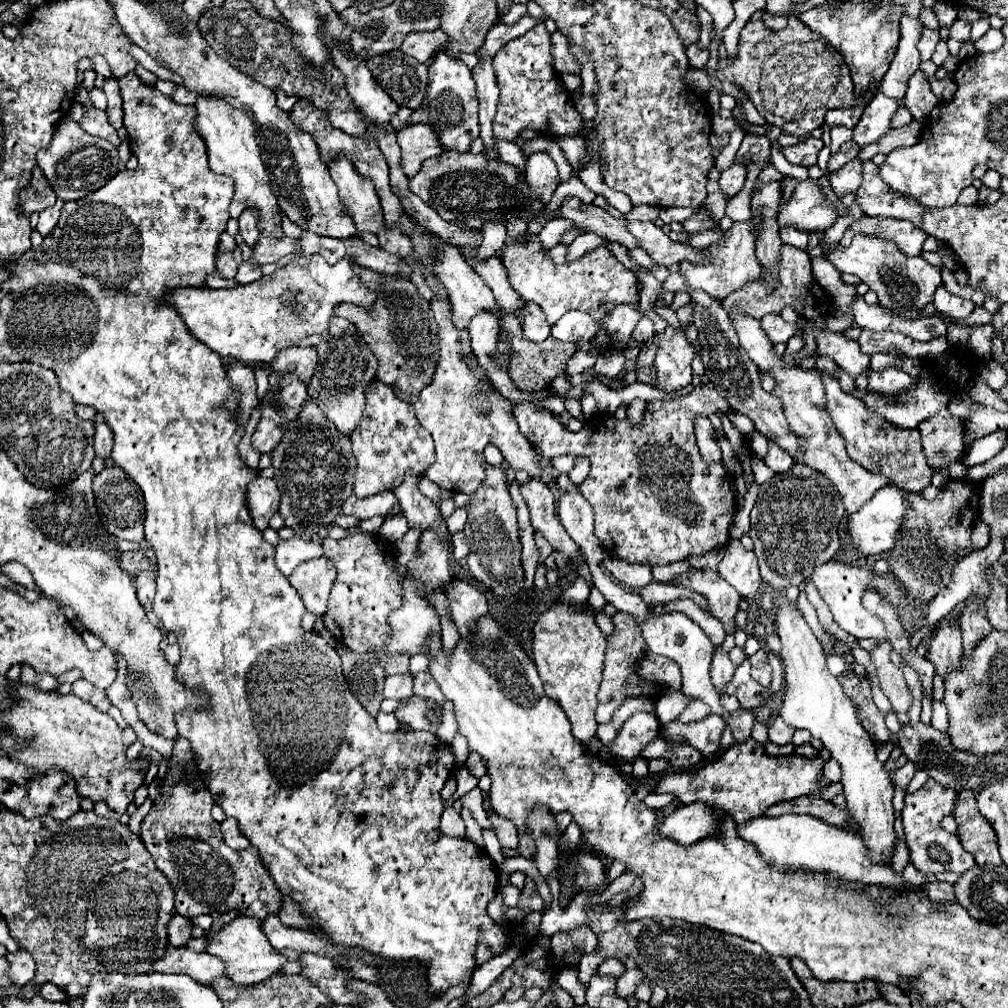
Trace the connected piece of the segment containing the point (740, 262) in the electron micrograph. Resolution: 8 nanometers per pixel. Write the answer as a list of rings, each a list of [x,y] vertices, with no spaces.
[[[748,221],[746,223],[734,223],[720,243],[712,243],[704,251],[712,251],[712,259],[716,259],[716,263],[696,265],[696,263],[684,259],[684,261],[680,261],[680,275],[684,277],[688,287],[702,289],[718,301],[722,301],[730,293],[738,291],[742,285],[754,281],[756,275],[760,275],[760,263],[758,263],[756,253],[754,253],[752,223],[748,223]]]

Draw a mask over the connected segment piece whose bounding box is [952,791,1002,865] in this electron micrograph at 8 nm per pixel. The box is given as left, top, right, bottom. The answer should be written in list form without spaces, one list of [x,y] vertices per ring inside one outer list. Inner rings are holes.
[[[960,791],[956,797],[956,807],[952,817],[958,823],[958,839],[962,847],[976,859],[976,863],[1000,865],[1000,853],[996,843],[996,833],[992,825],[976,809],[976,799],[972,791]]]

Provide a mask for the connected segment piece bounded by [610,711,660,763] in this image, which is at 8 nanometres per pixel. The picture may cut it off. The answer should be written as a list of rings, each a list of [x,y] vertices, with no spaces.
[[[636,711],[630,719],[624,721],[620,735],[610,745],[610,753],[624,761],[634,761],[640,757],[644,745],[658,737],[660,721],[652,711]]]

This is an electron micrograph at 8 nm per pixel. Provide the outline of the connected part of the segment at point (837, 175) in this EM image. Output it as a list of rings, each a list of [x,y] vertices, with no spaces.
[[[852,159],[850,163],[846,163],[844,167],[840,167],[838,171],[830,175],[832,191],[838,197],[856,191],[860,187],[860,181],[862,181],[862,161],[860,159]]]

